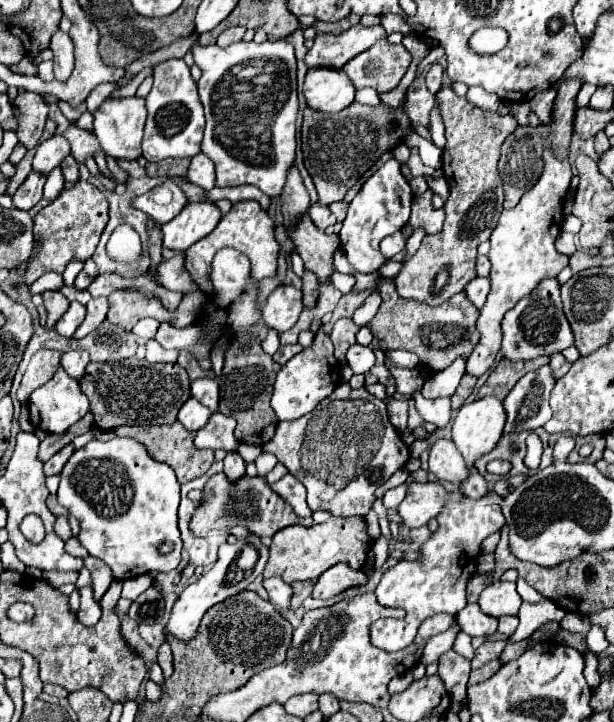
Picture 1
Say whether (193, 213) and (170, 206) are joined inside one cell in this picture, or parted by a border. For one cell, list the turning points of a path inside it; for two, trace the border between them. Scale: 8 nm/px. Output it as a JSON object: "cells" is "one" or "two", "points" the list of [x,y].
{"cells":"two","points":[[160,226],[167,224],[168,222],[170,222],[170,220],[176,218],[176,216],[184,209],[184,206],[186,206],[186,204],[189,203]]}

